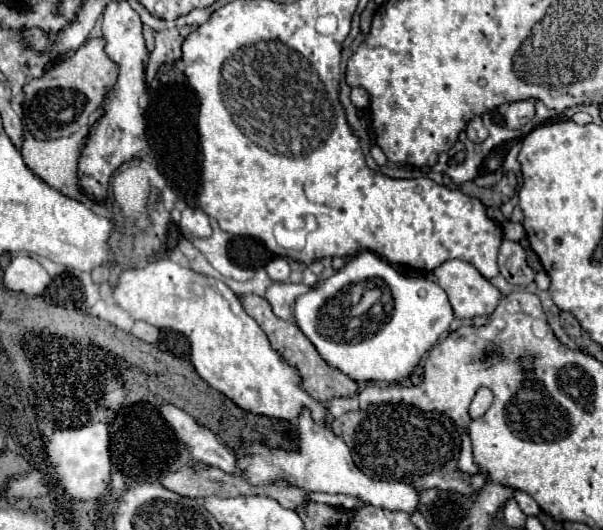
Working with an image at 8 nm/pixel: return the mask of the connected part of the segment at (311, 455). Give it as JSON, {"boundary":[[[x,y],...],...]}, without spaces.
{"boundary":[[[307,407],[301,409],[299,417],[299,451],[285,451],[283,449],[271,449],[268,445],[259,443],[243,443],[243,449],[239,451],[239,469],[247,473],[247,481],[253,485],[275,481],[279,475],[283,475],[289,483],[299,485],[309,491],[317,493],[345,493],[361,497],[365,503],[375,507],[387,507],[411,513],[417,509],[417,491],[411,485],[399,483],[399,481],[375,481],[361,473],[355,463],[351,461],[351,451],[344,440],[335,435],[329,427],[329,423],[317,423],[313,421]]]}

